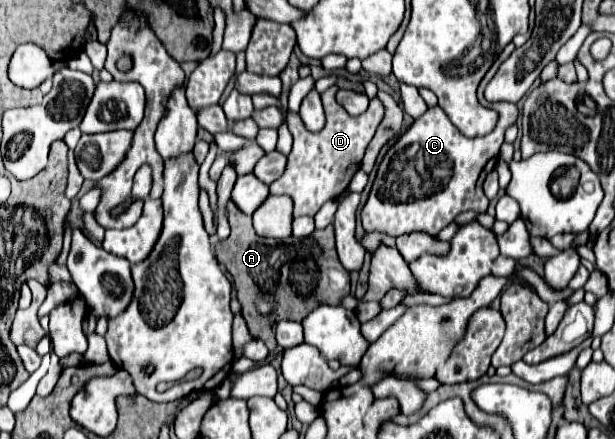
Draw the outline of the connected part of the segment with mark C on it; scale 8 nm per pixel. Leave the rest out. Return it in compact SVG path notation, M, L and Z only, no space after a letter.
M497 103L495 109L499 115L497 127L489 135L473 139L465 137L439 105L429 107L423 117L415 119L413 125L391 143L377 165L371 193L361 209L363 229L387 229L393 237L415 231L437 235L463 211L485 213L489 199L485 197L479 179L485 177L487 163L489 171L495 167L503 133L519 115L517 105Z

